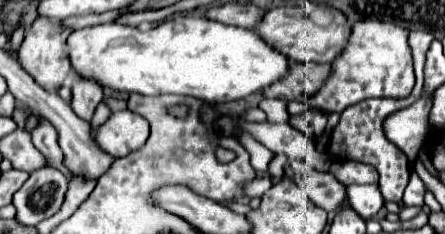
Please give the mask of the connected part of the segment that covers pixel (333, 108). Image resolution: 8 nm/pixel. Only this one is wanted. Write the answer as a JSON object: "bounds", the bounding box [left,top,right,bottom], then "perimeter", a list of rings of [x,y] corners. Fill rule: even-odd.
{"bounds":[306,20,414,112],"perimeter":[[[362,20],[354,22],[352,36],[346,50],[334,60],[334,72],[324,88],[306,98],[312,108],[326,112],[342,112],[350,104],[358,104],[368,98],[406,98],[414,88],[412,50],[408,44],[408,30],[394,26],[392,22]]]}

